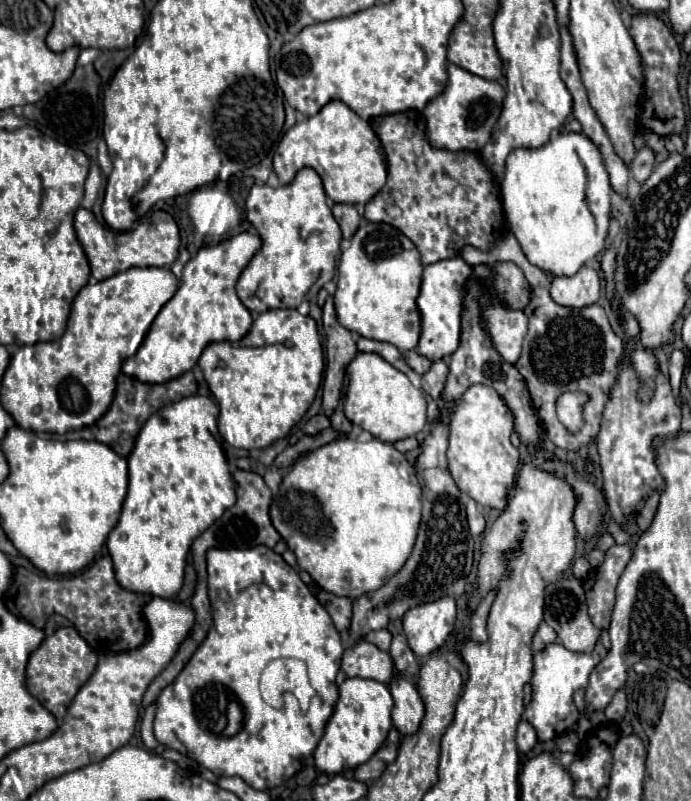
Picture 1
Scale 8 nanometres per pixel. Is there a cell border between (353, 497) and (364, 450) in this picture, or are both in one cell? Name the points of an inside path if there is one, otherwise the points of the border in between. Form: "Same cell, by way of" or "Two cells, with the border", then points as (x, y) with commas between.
Same cell, by way of (352, 472)

